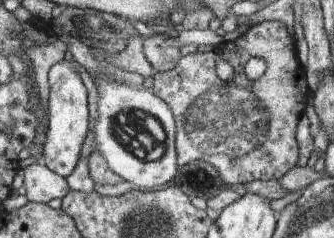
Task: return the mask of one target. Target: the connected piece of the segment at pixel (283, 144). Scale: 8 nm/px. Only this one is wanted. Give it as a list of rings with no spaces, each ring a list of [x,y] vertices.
[[[265,20],[251,26],[243,36],[243,55],[262,57],[267,62],[264,75],[255,81],[249,81],[243,73],[237,85],[233,78],[224,82],[215,74],[217,53],[197,51],[179,60],[175,69],[156,72],[154,75],[154,94],[166,100],[170,107],[175,107],[175,119],[179,119],[179,165],[189,161],[203,159],[210,167],[215,167],[221,179],[229,184],[247,183],[253,180],[281,179],[291,168],[297,166],[299,146],[297,127],[301,115],[307,107],[305,93],[309,93],[305,75],[301,73],[301,63],[297,61],[289,31],[280,20]]]

